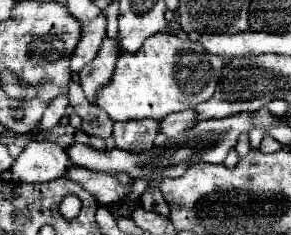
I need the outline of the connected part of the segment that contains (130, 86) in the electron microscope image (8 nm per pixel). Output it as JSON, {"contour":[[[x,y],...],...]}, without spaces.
{"contour":[[[172,33],[152,35],[138,53],[122,53],[116,61],[116,71],[106,87],[96,93],[96,105],[114,121],[128,119],[164,119],[174,111],[194,109],[198,103],[212,97],[220,79],[224,59],[210,53],[198,53],[190,39]]]}

